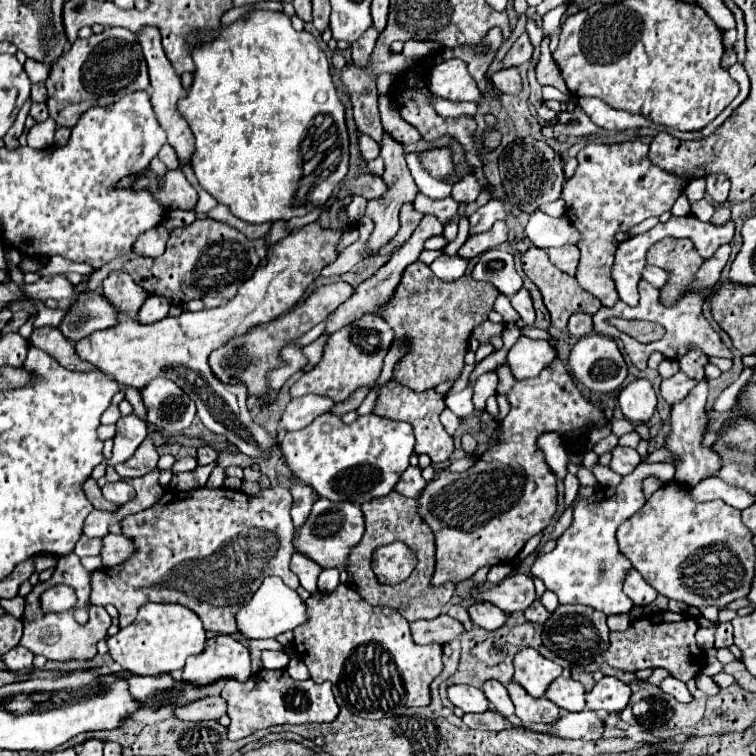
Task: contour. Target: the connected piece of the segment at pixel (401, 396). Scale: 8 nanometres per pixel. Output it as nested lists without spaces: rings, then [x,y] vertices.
[[[390,379],[388,383],[384,383],[380,387],[378,399],[376,399],[376,407],[372,409],[372,413],[380,415],[380,417],[386,417],[386,419],[392,419],[392,421],[406,421],[406,423],[410,423],[412,429],[414,429],[414,437],[416,437],[414,453],[416,455],[428,455],[432,459],[432,463],[442,463],[454,451],[452,437],[444,431],[442,423],[438,421],[438,415],[444,409],[446,409],[444,397],[440,393],[436,393],[434,389],[416,393],[416,391],[400,385],[396,379]]]

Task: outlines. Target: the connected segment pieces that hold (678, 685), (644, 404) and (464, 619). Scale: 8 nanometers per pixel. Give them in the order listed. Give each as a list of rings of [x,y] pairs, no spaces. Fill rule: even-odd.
[[[666,677],[666,679],[662,681],[660,689],[662,689],[662,691],[666,691],[668,695],[676,697],[676,699],[678,699],[678,701],[682,701],[682,703],[690,703],[690,701],[692,701],[692,695],[690,695],[690,691],[688,691],[686,683],[682,683],[682,681],[674,679],[674,677]]]
[[[634,379],[626,389],[620,391],[618,407],[622,415],[632,423],[646,423],[656,411],[656,393],[648,379]]]
[[[450,605],[450,607],[448,607],[448,615],[454,617],[454,619],[458,619],[458,621],[464,625],[466,631],[472,629],[472,621],[470,621],[470,617],[468,617],[468,611],[466,611],[462,605]]]

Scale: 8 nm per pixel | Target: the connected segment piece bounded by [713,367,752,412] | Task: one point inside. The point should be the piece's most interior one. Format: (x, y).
(726, 400)

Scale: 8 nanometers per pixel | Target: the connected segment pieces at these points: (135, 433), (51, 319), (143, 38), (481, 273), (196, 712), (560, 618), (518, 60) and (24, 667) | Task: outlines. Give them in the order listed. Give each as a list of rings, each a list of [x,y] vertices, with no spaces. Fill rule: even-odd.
[[[136,415],[120,417],[116,423],[118,433],[114,437],[114,449],[112,457],[106,461],[106,465],[118,465],[124,463],[134,455],[134,451],[140,447],[140,443],[146,439],[146,421],[142,421]]]
[[[32,301],[32,303],[38,305],[38,313],[36,313],[36,319],[34,319],[34,329],[40,329],[40,327],[58,327],[60,319],[68,311],[68,309],[48,309],[40,301]]]
[[[144,29],[140,35],[140,45],[142,45],[142,51],[144,51],[144,57],[146,57],[146,63],[148,63],[148,71],[150,71],[150,101],[152,101],[152,107],[154,107],[154,113],[162,125],[162,129],[166,131],[168,135],[168,143],[174,147],[178,159],[180,159],[180,167],[184,165],[190,165],[190,159],[194,155],[194,135],[186,123],[186,119],[178,113],[178,101],[182,97],[186,97],[186,91],[182,87],[182,81],[180,81],[180,75],[176,75],[172,63],[168,61],[168,57],[164,55],[164,49],[160,45],[160,33],[156,29]]]
[[[492,249],[478,257],[478,263],[472,271],[476,281],[492,283],[502,295],[512,297],[522,289],[522,277],[514,269],[514,259],[510,253]]]
[[[220,695],[216,697],[202,697],[192,701],[190,705],[178,707],[174,715],[182,721],[208,721],[208,719],[220,719],[224,715],[224,699]]]
[[[560,605],[544,623],[542,643],[552,653],[574,665],[590,665],[610,647],[608,633],[610,629],[606,625],[606,615],[600,615],[600,611],[592,611],[584,605]]]
[[[522,33],[520,39],[508,51],[508,55],[504,59],[504,67],[520,67],[522,63],[532,59],[532,53],[534,53],[534,47],[530,43],[530,37],[528,37],[528,33]]]
[[[16,645],[12,651],[8,651],[8,655],[2,657],[2,661],[8,665],[8,669],[20,671],[20,673],[30,673],[34,669],[32,659],[34,659],[34,653],[22,645]]]

